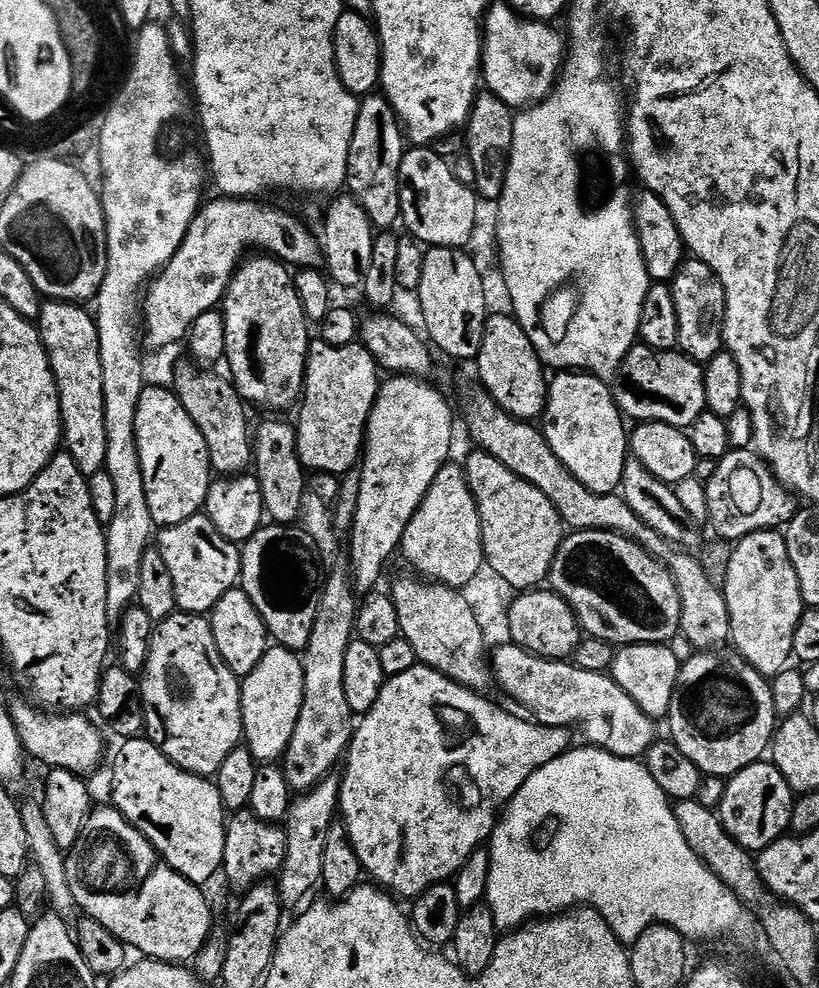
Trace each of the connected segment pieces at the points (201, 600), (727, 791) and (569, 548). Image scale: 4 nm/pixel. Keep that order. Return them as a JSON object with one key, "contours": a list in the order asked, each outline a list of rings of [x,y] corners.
{"contours":[[[[201,512],[178,526],[161,529],[156,536],[156,547],[170,570],[176,604],[183,613],[209,613],[221,595],[239,583],[241,549],[218,534],[207,513]]],[[[770,760],[752,763],[725,783],[718,815],[723,828],[744,849],[756,854],[767,849],[790,830],[796,794]]],[[[586,531],[569,533],[563,543],[560,544],[558,554],[555,555],[554,562],[551,564],[549,572],[549,585],[568,605],[574,610],[576,620],[579,622],[581,631],[587,636],[598,638],[600,641],[606,641],[613,647],[619,648],[624,646],[632,646],[636,644],[666,644],[670,639],[676,638],[680,633],[681,626],[681,596],[678,594],[677,584],[674,582],[671,574],[664,564],[650,555],[646,550],[642,550],[637,543],[619,535],[617,532],[604,531]]]]}

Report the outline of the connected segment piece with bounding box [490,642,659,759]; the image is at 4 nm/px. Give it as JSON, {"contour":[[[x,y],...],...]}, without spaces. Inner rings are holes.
{"contour":[[[511,642],[500,645],[493,656],[491,653],[490,667],[493,671],[495,685],[499,685],[510,697],[524,706],[537,723],[546,725],[548,728],[580,726],[587,738],[585,741],[589,745],[604,749],[616,757],[628,759],[643,757],[658,740],[659,734],[655,719],[646,715],[629,694],[607,673],[582,670],[569,661],[542,659]]]}

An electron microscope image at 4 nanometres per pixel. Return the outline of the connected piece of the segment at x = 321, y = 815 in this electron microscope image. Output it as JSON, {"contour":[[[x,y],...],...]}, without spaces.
{"contour":[[[329,774],[306,793],[297,795],[291,801],[286,817],[286,858],[278,873],[278,887],[281,905],[303,905],[308,895],[322,881],[322,854],[326,854],[326,838],[332,824],[337,823],[340,806],[341,777]]]}

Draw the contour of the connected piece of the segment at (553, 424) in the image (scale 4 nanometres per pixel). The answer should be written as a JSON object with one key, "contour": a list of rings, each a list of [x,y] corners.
{"contour":[[[560,370],[551,377],[542,431],[550,450],[582,486],[600,496],[613,495],[623,485],[624,467],[630,459],[630,432],[616,405],[611,387],[601,377],[579,370]]]}

